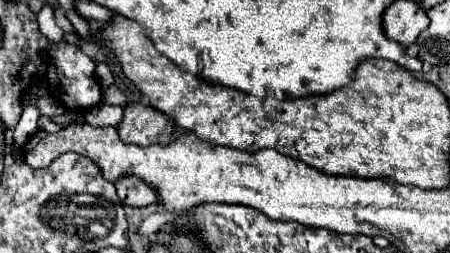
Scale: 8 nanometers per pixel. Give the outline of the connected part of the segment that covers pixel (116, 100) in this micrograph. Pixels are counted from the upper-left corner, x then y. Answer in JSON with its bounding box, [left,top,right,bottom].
[101,85,125,105]

